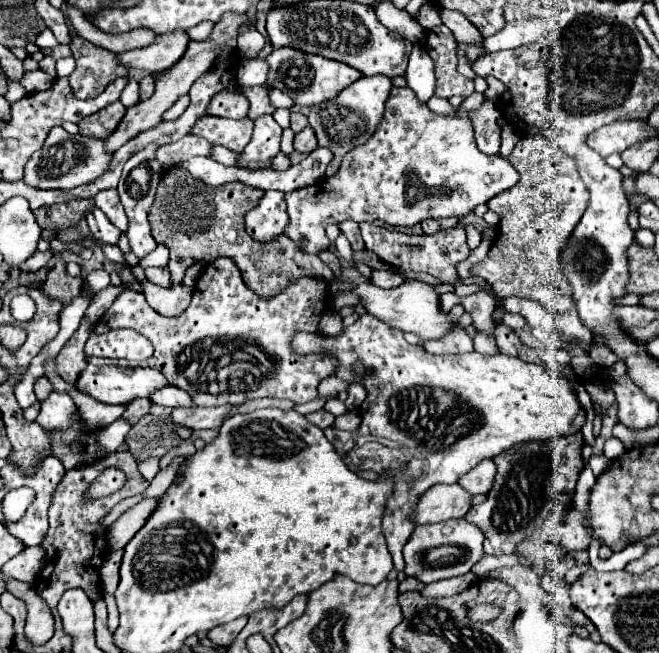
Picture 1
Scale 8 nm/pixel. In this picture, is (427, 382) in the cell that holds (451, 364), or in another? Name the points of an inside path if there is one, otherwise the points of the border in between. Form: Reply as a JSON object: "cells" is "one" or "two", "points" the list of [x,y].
{"cells":"one","points":[[440,376]]}

